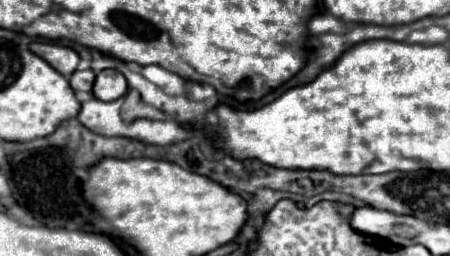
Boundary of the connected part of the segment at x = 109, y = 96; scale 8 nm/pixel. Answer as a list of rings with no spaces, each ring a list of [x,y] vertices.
[[[103,70],[97,74],[93,84],[93,94],[99,100],[117,100],[125,96],[127,92],[127,80],[117,70]]]

